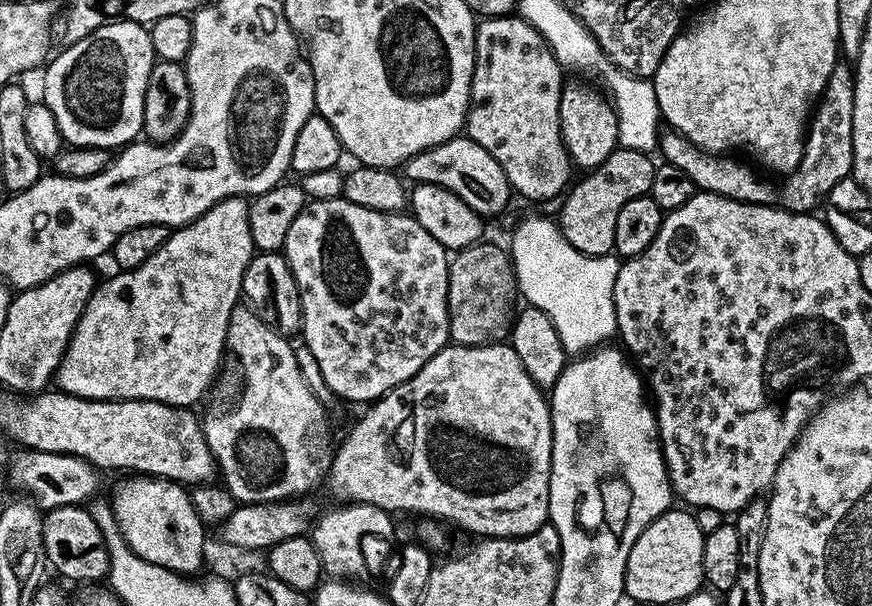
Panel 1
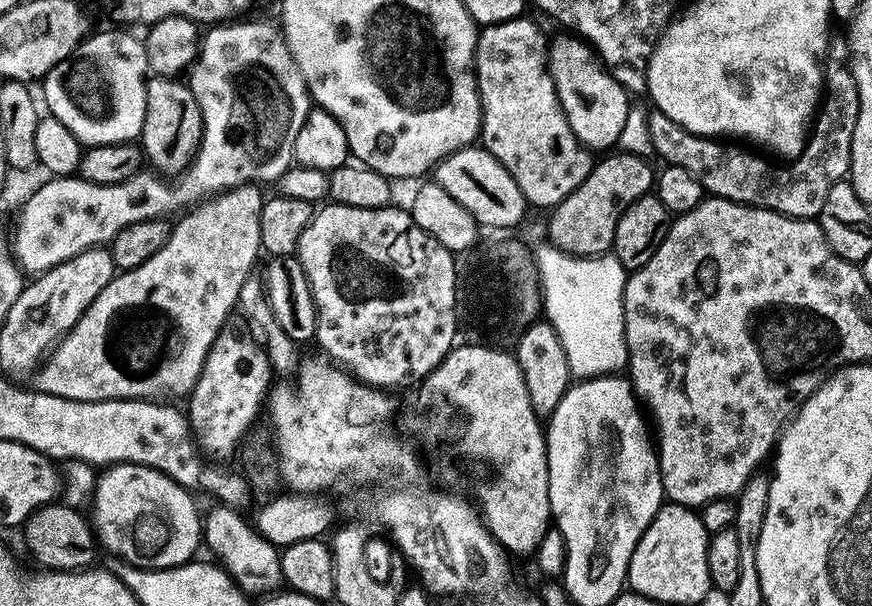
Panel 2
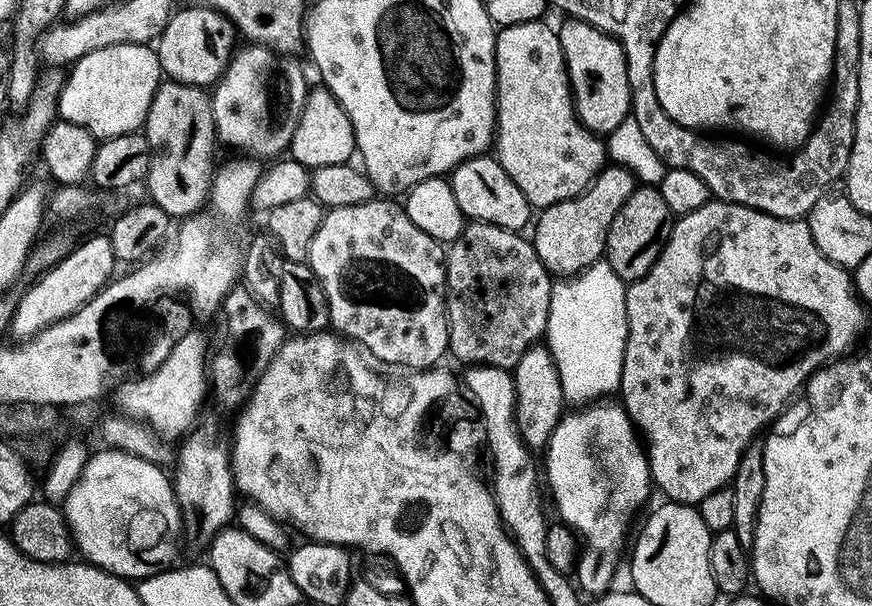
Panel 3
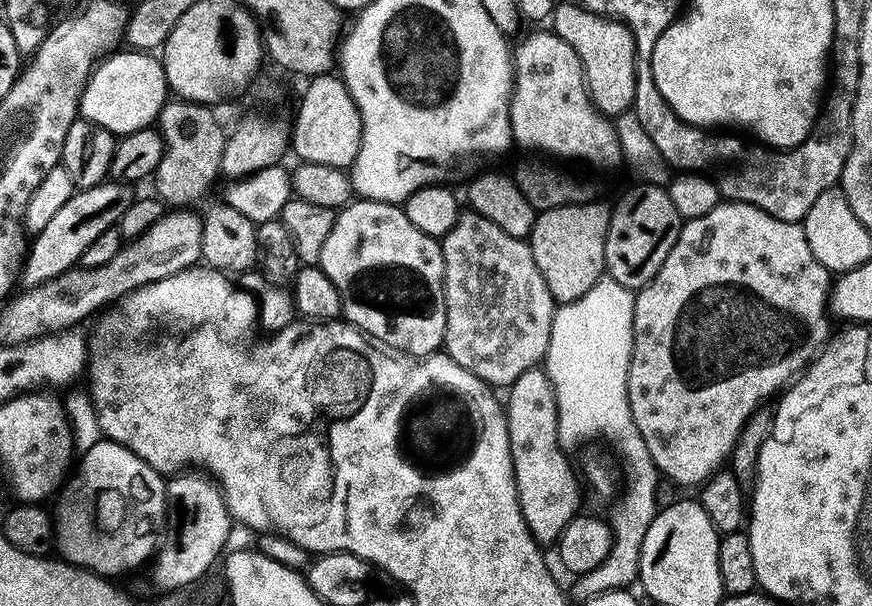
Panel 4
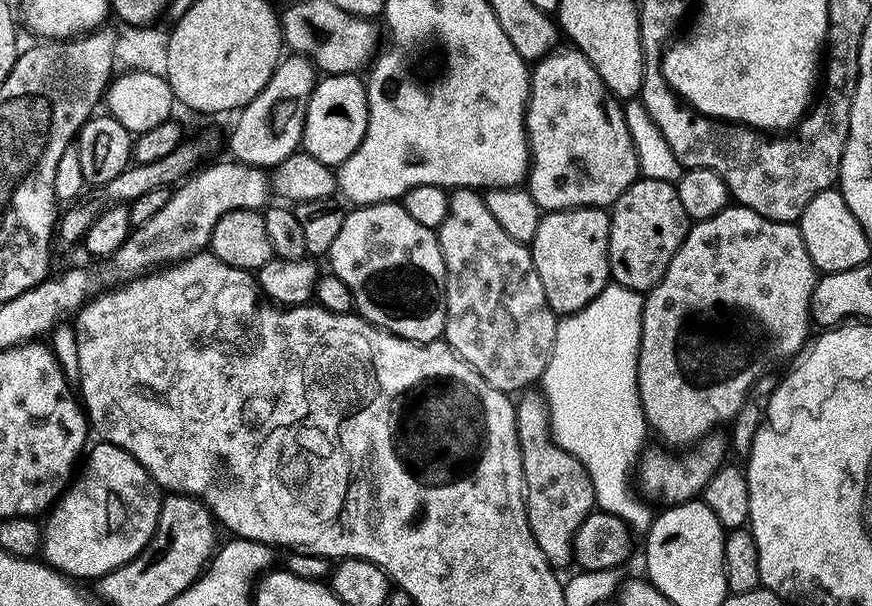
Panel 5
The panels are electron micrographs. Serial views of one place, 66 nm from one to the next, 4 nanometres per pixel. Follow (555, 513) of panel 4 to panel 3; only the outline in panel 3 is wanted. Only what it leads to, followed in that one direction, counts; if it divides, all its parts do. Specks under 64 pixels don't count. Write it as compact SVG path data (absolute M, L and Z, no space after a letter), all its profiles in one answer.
M542 344L532 345L519 359L512 373L516 394L516 426L520 436L530 450L545 449L566 408L561 376L550 349Z

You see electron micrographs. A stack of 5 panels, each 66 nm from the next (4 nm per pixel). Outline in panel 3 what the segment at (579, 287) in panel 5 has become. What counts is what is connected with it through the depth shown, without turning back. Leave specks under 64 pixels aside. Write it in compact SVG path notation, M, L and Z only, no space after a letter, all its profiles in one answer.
M609 163L592 179L592 185L585 192L579 192L578 195L548 208L539 209L530 239L538 258L548 267L553 277L578 276L590 265L601 263L610 222L614 222L614 214L622 210L622 202L626 202L626 198L630 198L637 187L638 181L631 170L623 164Z

